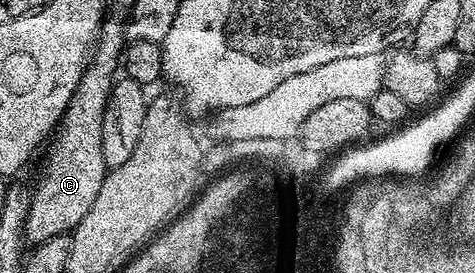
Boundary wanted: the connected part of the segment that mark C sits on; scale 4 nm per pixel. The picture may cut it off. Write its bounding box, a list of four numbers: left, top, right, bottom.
[22,20,125,246]

